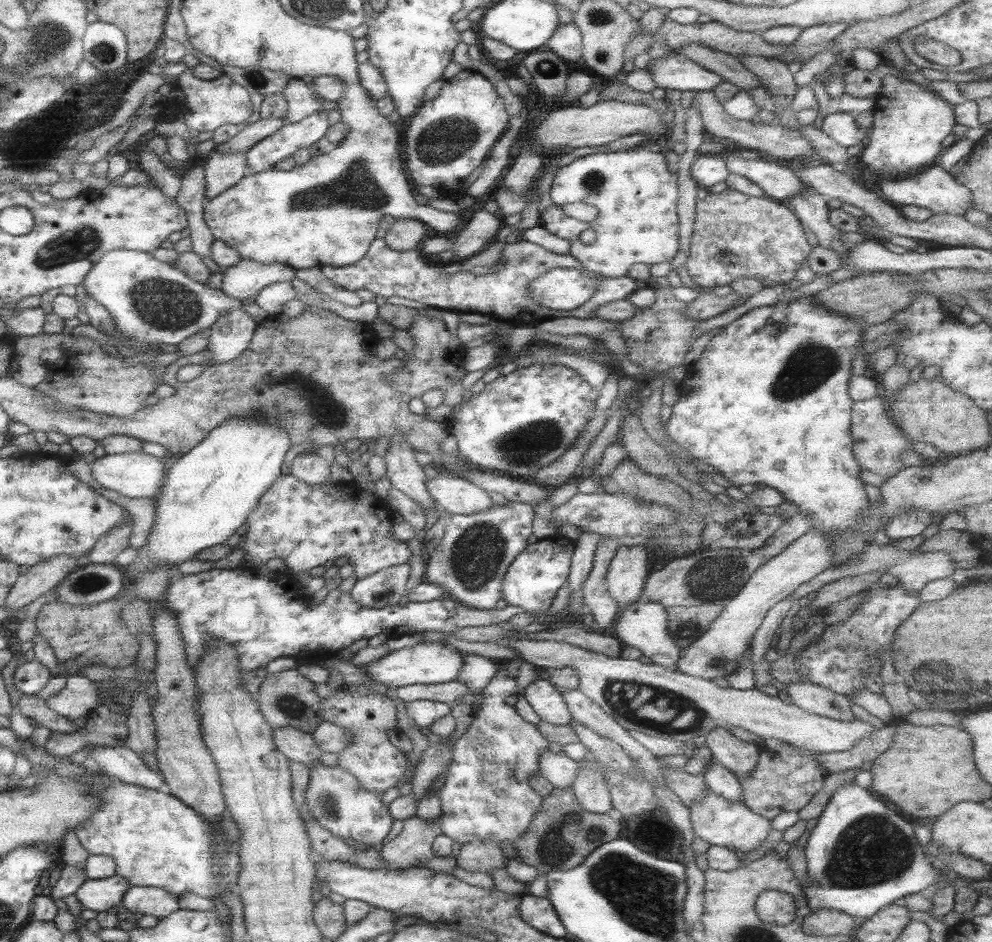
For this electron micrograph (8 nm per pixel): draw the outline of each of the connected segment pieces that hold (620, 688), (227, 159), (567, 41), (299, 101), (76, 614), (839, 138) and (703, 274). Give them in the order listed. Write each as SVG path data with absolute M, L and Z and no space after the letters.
M505 637L504 646L518 652L518 656L538 670L572 668L579 678L579 689L598 704L613 720L632 734L646 734L657 738L680 737L692 741L694 737L722 728L742 728L756 736L787 742L796 748L805 748L819 754L842 752L852 748L863 736L876 732L874 724L860 720L842 722L810 714L794 704L786 704L775 692L752 688L722 688L711 680L688 676L674 669L656 664L642 664L639 660L610 658L550 640L524 640Z
M212 152L205 160L205 196L212 200L222 192L236 185L248 174L248 159L244 154L220 155Z
M573 23L558 25L547 40L546 48L566 62L578 62L582 58L581 32Z
M291 79L281 93L288 102L286 125L298 124L306 116L322 111L322 100L315 96L313 90L308 88L308 83L302 79Z
M120 598L90 607L72 607L54 600L42 606L38 612L36 632L53 649L59 664L66 667L68 674L80 676L78 670L94 666L125 670L137 660L139 640L130 635L120 621L122 605Z
M838 112L826 116L822 122L821 132L824 132L844 149L860 143L866 137L864 130L858 130L855 113Z
M727 189L698 200L695 211L685 267L698 287L730 286L739 278L789 283L812 250L795 212L768 196L756 198Z

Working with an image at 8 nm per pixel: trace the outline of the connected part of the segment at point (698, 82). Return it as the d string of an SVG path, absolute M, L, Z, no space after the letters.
M680 53L651 60L647 67L657 87L665 90L712 91L723 81L715 72L710 72Z

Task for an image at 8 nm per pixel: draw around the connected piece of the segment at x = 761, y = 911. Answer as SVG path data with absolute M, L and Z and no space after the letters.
M767 889L758 895L755 911L760 920L770 925L790 924L797 918L797 903L791 894Z

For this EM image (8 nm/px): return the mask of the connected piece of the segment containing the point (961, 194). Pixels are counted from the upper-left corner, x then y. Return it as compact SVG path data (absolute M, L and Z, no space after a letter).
M935 165L926 171L904 178L890 180L884 179L878 182L879 188L882 191L883 198L896 205L905 204L906 206L918 206L927 208L934 214L955 214L956 216L964 217L966 210L974 207L973 196L968 188L964 188L962 184L958 184L953 176L946 172L942 166Z

